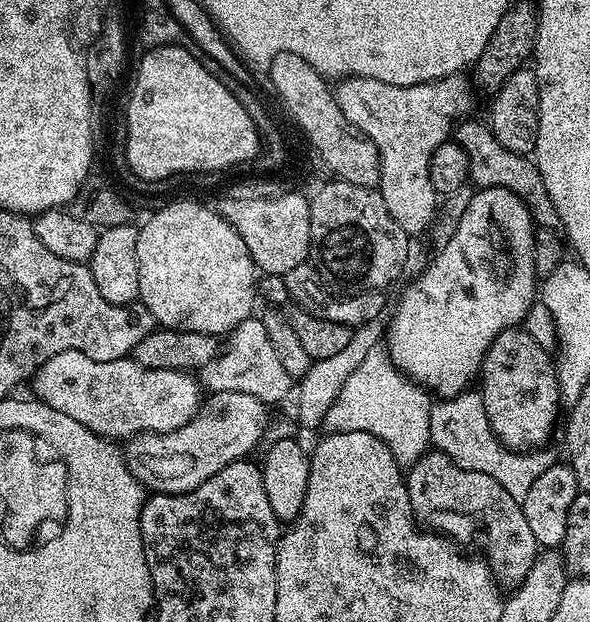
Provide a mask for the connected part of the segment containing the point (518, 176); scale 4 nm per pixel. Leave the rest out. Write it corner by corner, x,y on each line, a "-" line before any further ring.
459,121
452,134
453,141
458,142
460,148
464,148
464,152
468,152
470,182
473,185
476,184
475,187
478,188
487,186
508,188
513,194
525,200
526,205
530,207
530,213
534,216
535,223
541,229
561,231
562,221
548,196
548,188
544,188
544,180
540,176
537,165
527,155
517,154
504,148
485,121
474,121

